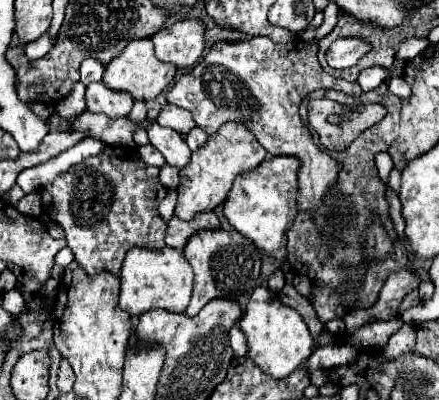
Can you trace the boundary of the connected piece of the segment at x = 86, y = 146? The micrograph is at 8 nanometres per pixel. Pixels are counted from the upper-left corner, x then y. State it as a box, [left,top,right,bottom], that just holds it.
[16,138,104,194]

